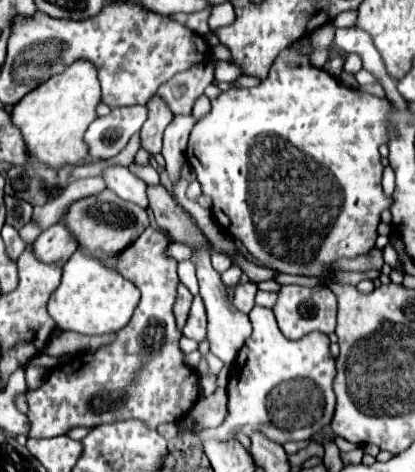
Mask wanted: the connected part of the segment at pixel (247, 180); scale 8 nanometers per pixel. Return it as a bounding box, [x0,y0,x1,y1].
[185,23,393,275]

